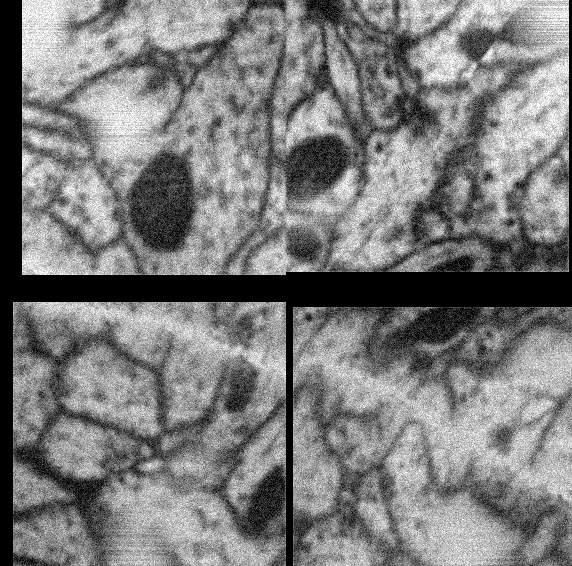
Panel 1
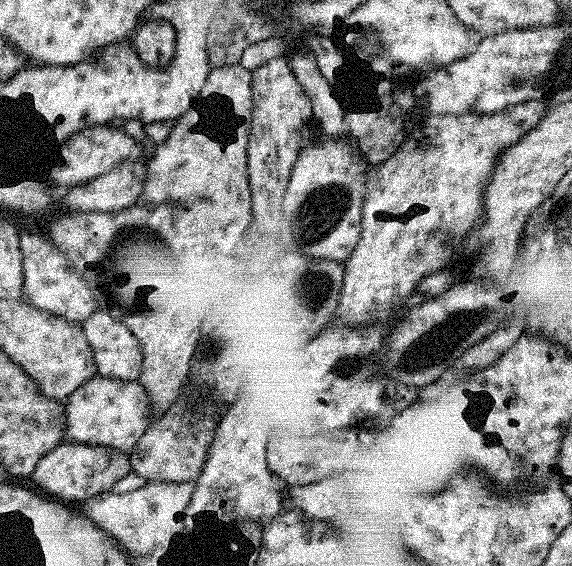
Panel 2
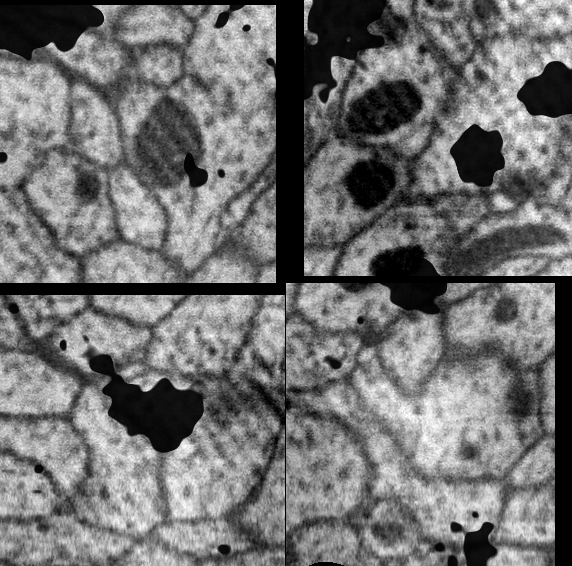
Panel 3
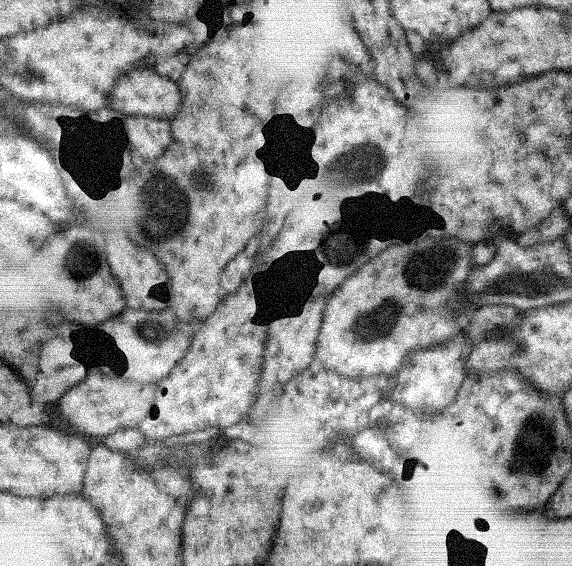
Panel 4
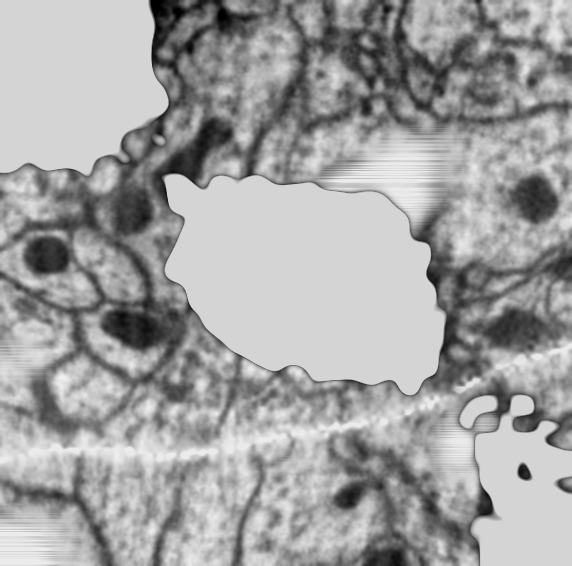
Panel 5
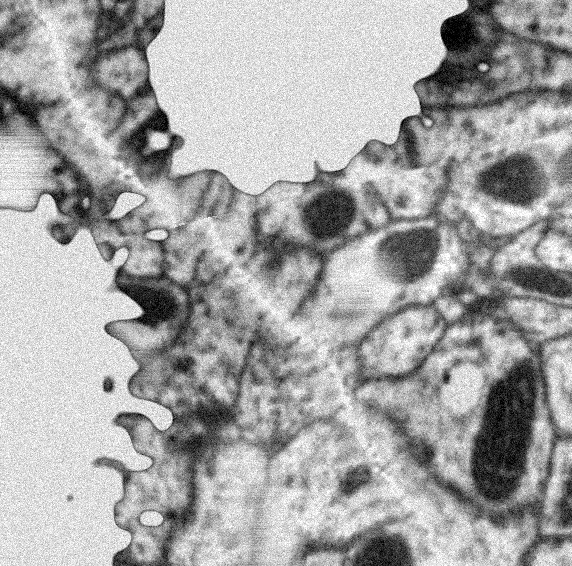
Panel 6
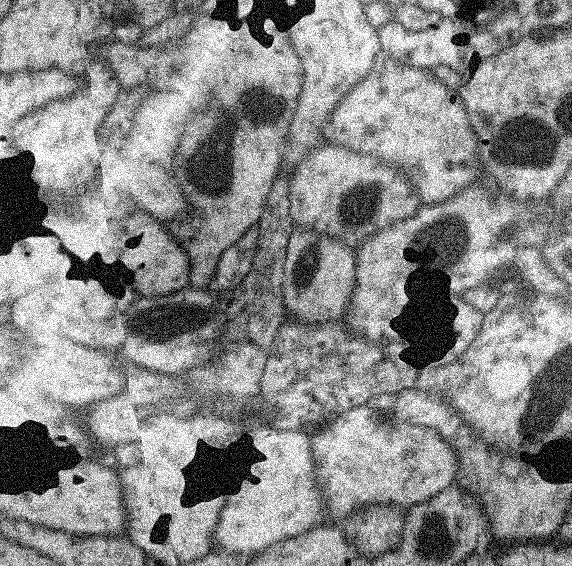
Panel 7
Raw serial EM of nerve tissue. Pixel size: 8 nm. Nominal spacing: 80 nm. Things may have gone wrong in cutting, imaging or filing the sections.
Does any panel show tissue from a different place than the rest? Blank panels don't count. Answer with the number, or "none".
none

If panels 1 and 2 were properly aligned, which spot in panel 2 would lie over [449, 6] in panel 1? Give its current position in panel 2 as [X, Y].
[466, 44]

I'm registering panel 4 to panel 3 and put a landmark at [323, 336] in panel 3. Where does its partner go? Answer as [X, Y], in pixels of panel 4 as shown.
[339, 392]

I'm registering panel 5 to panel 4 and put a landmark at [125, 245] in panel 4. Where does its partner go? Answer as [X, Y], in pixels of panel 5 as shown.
[91, 246]

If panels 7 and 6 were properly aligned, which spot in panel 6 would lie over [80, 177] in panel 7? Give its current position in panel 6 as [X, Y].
[59, 107]

